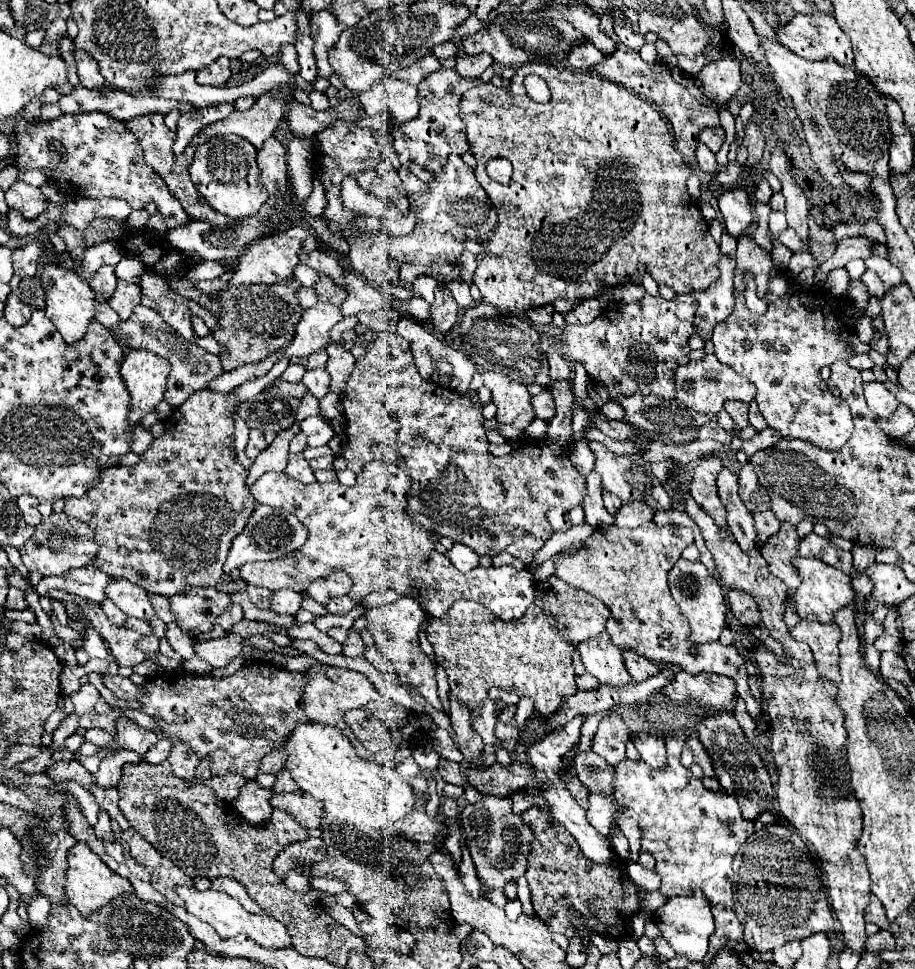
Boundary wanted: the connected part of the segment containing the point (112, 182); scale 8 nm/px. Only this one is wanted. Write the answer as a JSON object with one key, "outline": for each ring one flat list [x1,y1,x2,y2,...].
{"outline":[[100,112,88,114,62,114,52,122,28,124,26,118,18,118,16,124,18,154,12,164,18,170,40,170,48,180,64,194,76,194,80,198,122,198,132,210,144,210,150,202,156,204,166,228,184,226,190,216,180,202,170,194,166,182,144,162,144,152,136,136,116,118]]}

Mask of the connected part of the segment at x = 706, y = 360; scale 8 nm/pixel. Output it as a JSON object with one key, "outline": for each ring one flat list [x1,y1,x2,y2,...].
{"outline":[[706,354,700,362,688,362,686,366,678,366,676,370,676,398,686,406,702,414,718,414,726,400,742,400,752,402,756,396,756,388,748,378,736,374,730,366,718,362,714,354]]}

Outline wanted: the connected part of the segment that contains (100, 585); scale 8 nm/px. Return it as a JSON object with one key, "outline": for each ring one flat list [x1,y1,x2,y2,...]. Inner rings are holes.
{"outline":[[88,564,84,568,70,570,62,576,48,576,42,578,42,582,36,586,40,594,46,594,46,590,64,590,68,594,90,598,98,604,104,600,104,588,110,584,110,576,106,576,102,570,98,570,94,564]]}

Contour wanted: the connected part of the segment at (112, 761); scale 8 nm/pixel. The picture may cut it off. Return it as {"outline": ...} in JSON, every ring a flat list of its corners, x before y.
{"outline":[[114,750,110,752,102,762,100,762,100,768,98,772,94,774,96,776,96,784,108,788,108,786,116,786,118,780,120,780,120,774,122,774,122,766,124,764,136,764,136,762,142,762,142,756,136,754,136,752,130,752,130,750]]}

